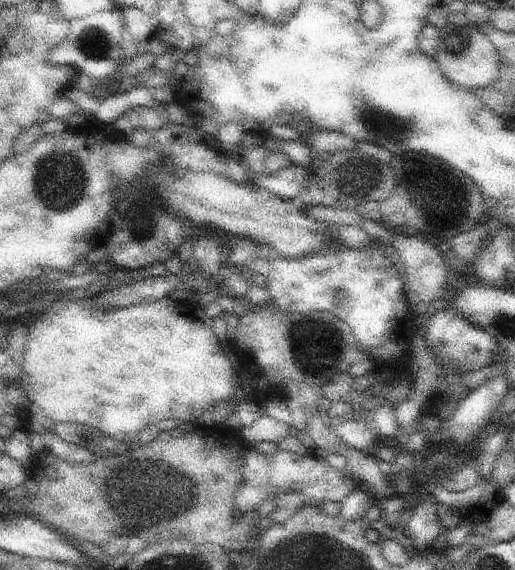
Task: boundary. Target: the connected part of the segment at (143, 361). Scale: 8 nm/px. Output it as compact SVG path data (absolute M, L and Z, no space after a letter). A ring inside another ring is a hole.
M55 298L41 318L27 328L23 376L19 380L29 404L35 404L51 422L91 426L103 438L117 440L123 448L137 444L141 430L149 424L155 426L163 420L197 422L203 410L213 410L223 400L229 402L239 384L239 372L231 368L211 324L179 314L171 298L115 310L97 310L93 298Z

